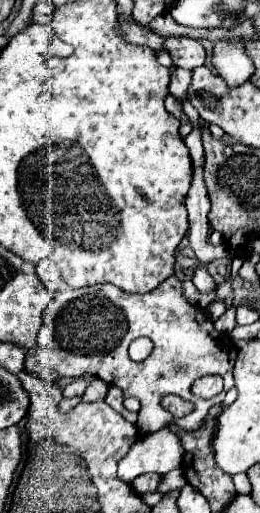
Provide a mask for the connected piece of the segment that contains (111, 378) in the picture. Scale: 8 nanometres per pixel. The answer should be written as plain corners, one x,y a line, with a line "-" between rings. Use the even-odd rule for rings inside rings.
45,243
45,259
35,265
41,283
53,293
37,343
41,351
49,351
55,371
61,377
79,377
83,373
95,375
105,383
119,387
125,397
139,399
141,413
137,429
141,433
153,433
163,429
167,423
177,423
187,431
197,429
209,409
219,405
225,399
225,393
233,387
233,363
237,349
231,345
231,339
213,327
205,309
191,305
185,299
182,282
175,275
159,283
155,291
143,295
121,291
115,285
73,289
61,279
57,263
49,257
49,251
49,245
-
107,331
139,331
139,337
149,337
155,347
145,361
135,363
127,355
129,343
123,343
123,339
107,339
-
203,375
223,377
225,389
211,399
191,395
191,383
-
171,393
191,401
195,405
193,413
177,419
163,409
161,399

